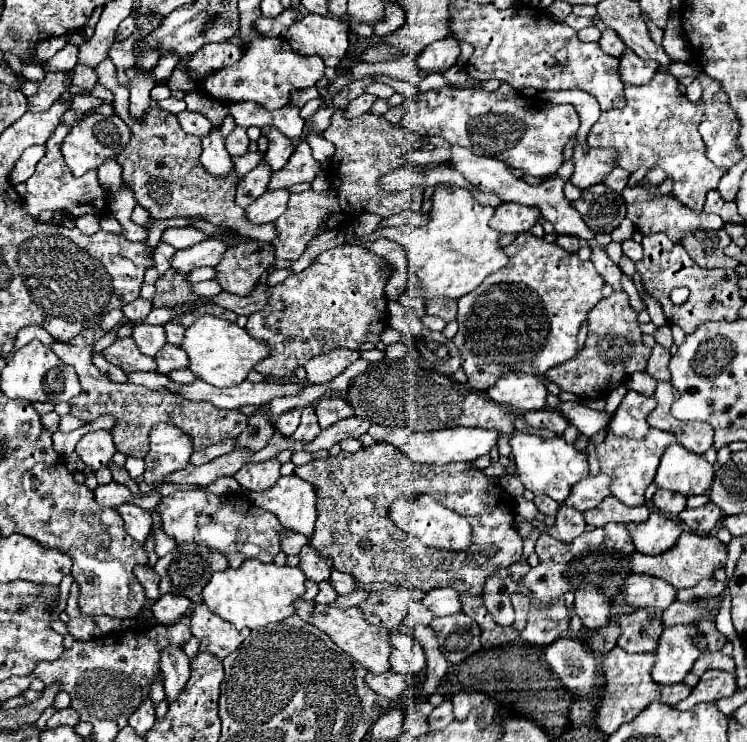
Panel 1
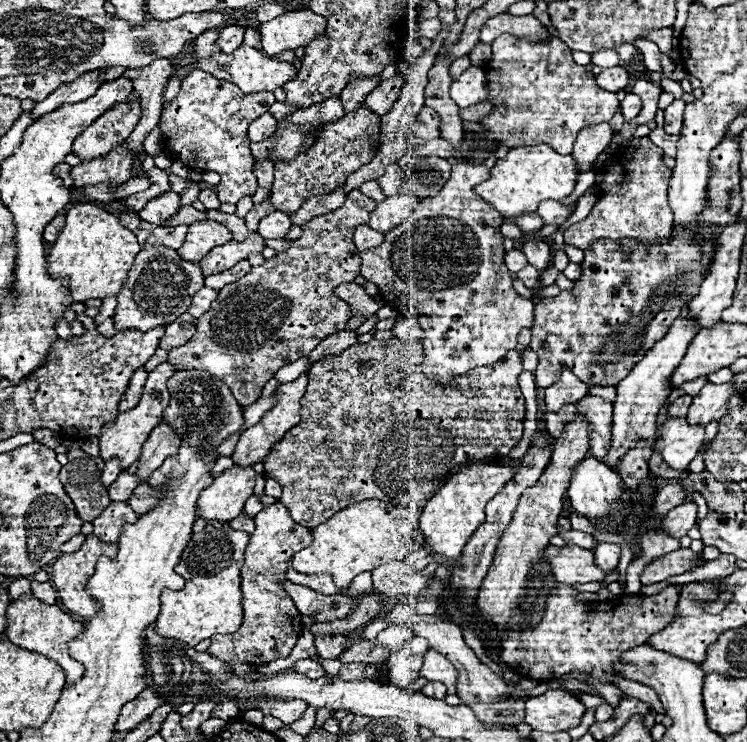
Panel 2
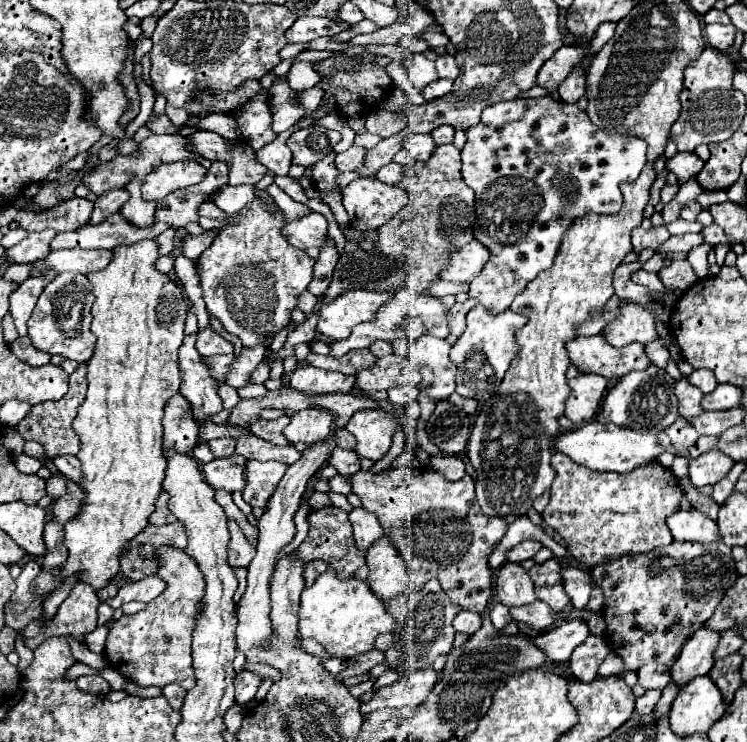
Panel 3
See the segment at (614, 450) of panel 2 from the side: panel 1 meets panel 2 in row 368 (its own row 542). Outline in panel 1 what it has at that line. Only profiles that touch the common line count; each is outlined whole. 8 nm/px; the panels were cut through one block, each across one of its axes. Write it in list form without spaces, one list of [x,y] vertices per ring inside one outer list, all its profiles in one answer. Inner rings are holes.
[[[652,512],[646,522],[628,524],[628,534],[632,536],[636,552],[660,554],[676,544],[678,536],[682,534],[682,526],[662,512]]]

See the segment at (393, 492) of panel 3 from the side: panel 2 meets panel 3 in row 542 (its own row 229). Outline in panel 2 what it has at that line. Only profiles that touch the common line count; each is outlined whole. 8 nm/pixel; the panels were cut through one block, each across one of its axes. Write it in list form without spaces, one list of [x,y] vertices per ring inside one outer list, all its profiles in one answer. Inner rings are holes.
[[[454,164],[452,176],[444,184],[438,196],[424,198],[414,208],[414,214],[402,222],[396,230],[386,234],[382,246],[364,250],[362,270],[360,274],[374,282],[380,290],[380,296],[386,300],[384,304],[394,308],[398,314],[410,314],[418,318],[420,328],[424,330],[424,350],[426,358],[422,370],[428,378],[446,384],[452,378],[476,368],[498,362],[506,356],[508,350],[518,346],[516,336],[522,328],[532,328],[534,302],[516,294],[512,286],[510,270],[504,266],[504,238],[500,236],[502,218],[496,214],[494,206],[488,206],[474,188],[490,176],[490,168],[484,164]]]

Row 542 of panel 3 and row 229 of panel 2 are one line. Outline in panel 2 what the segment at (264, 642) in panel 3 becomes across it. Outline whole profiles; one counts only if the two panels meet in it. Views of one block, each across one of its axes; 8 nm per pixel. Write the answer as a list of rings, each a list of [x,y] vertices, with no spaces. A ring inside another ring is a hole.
[[[272,212],[264,216],[258,224],[258,234],[262,238],[282,238],[290,230],[290,216],[284,212]]]

